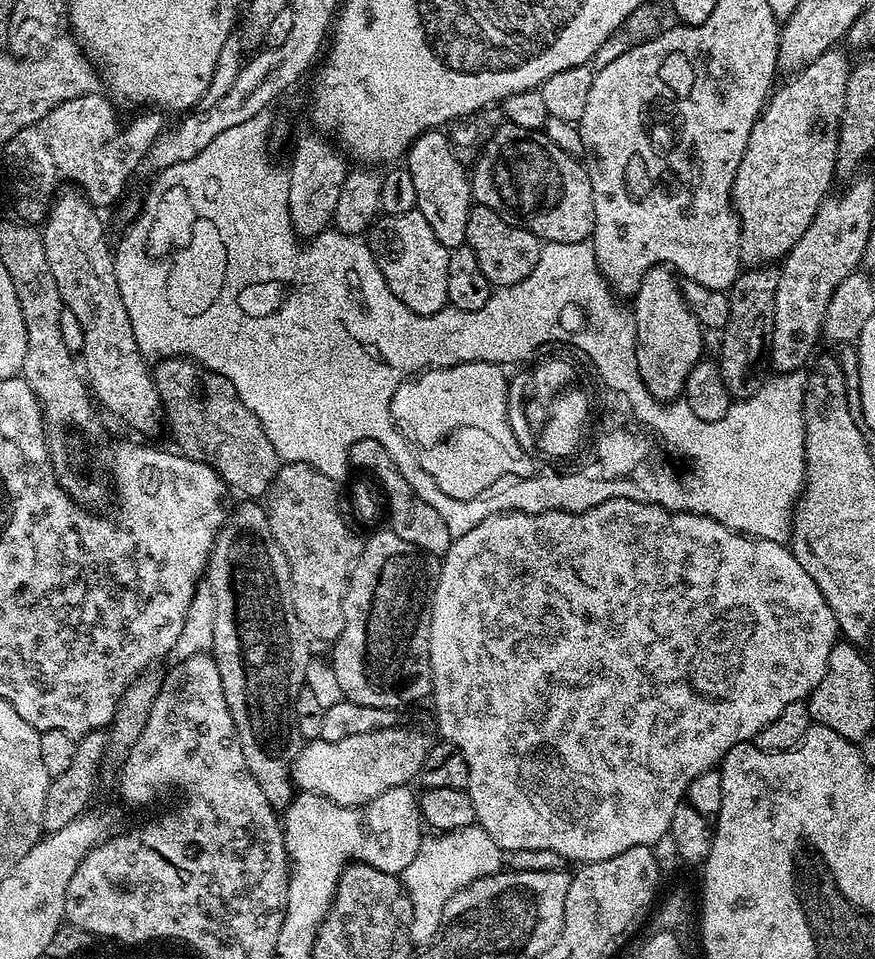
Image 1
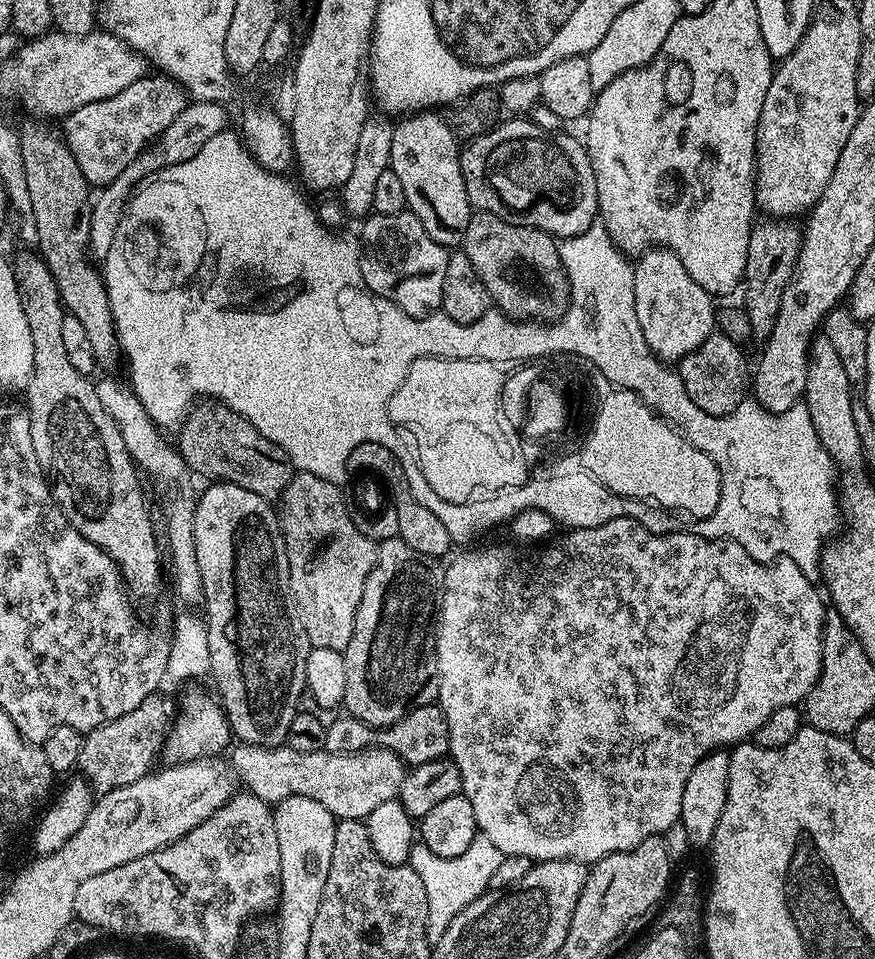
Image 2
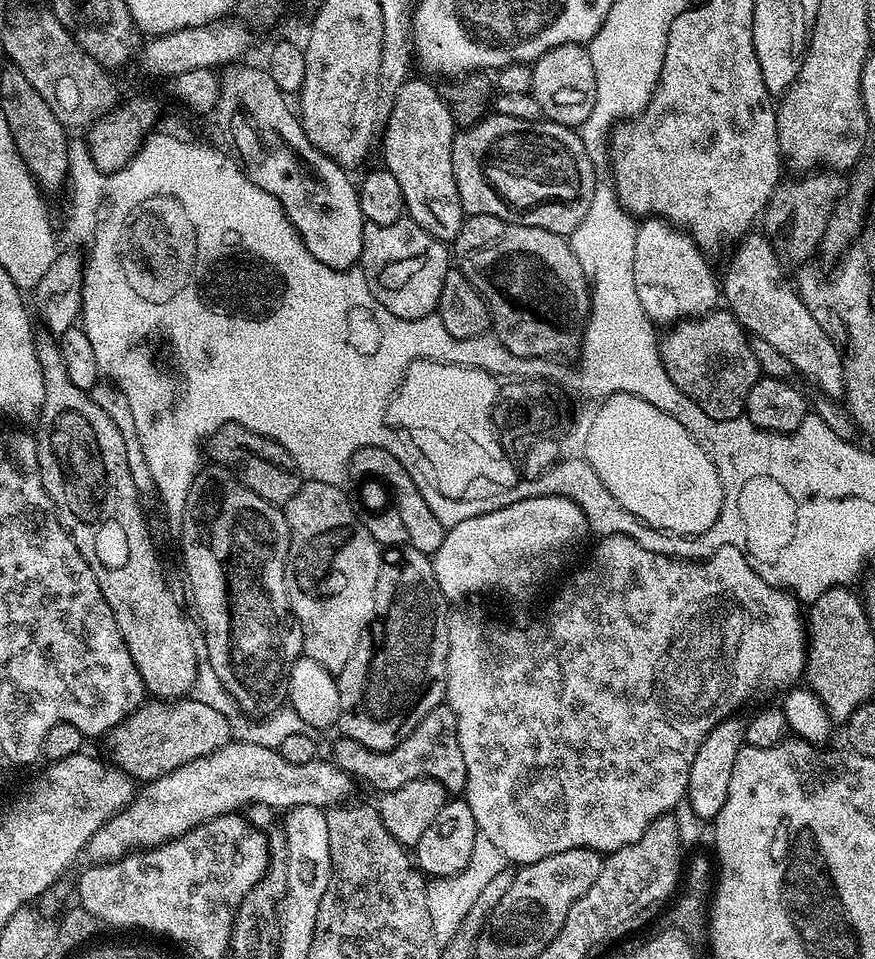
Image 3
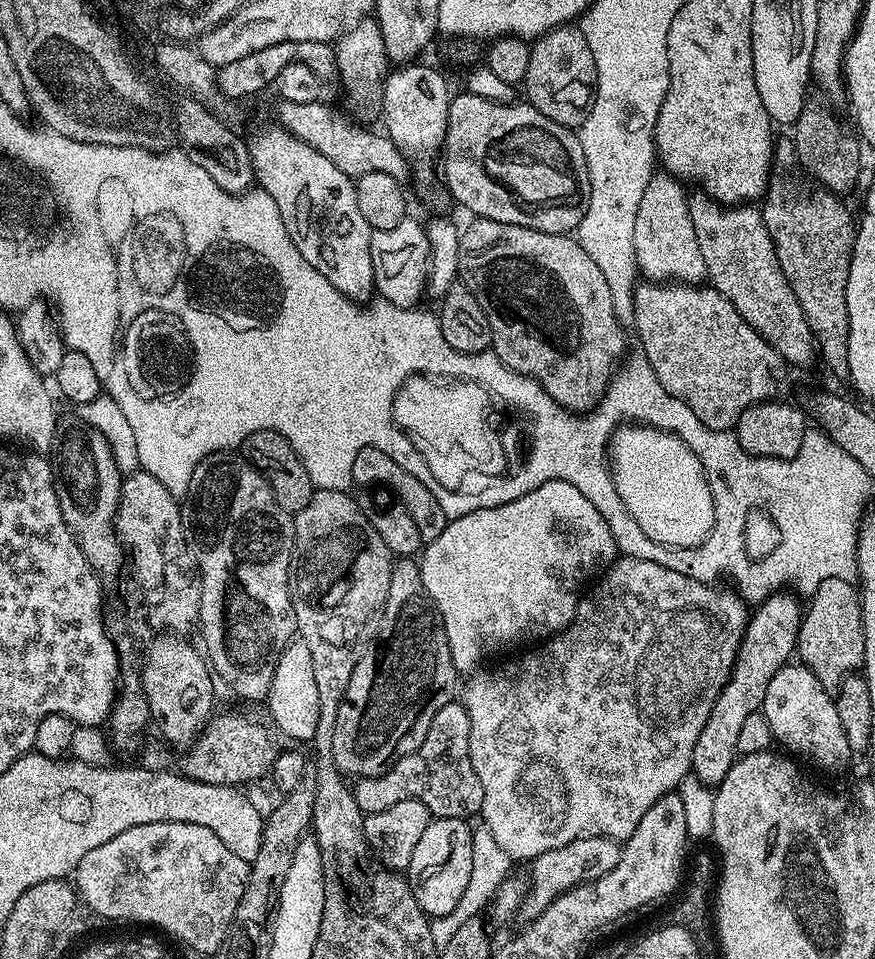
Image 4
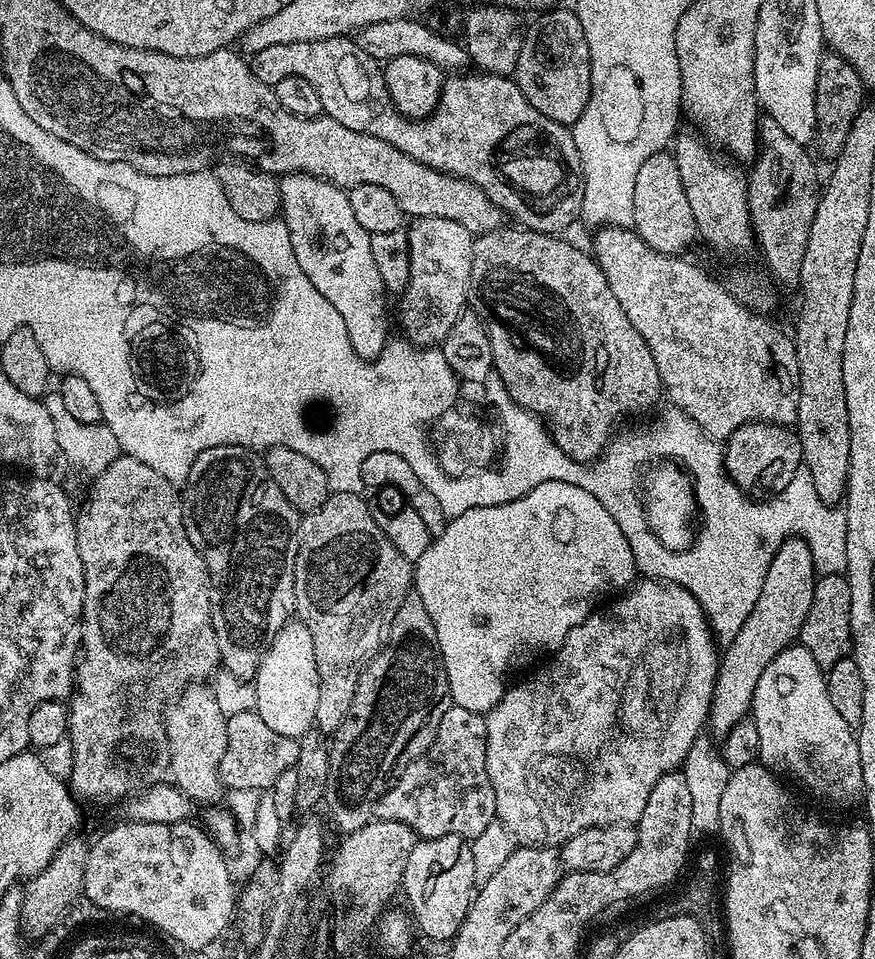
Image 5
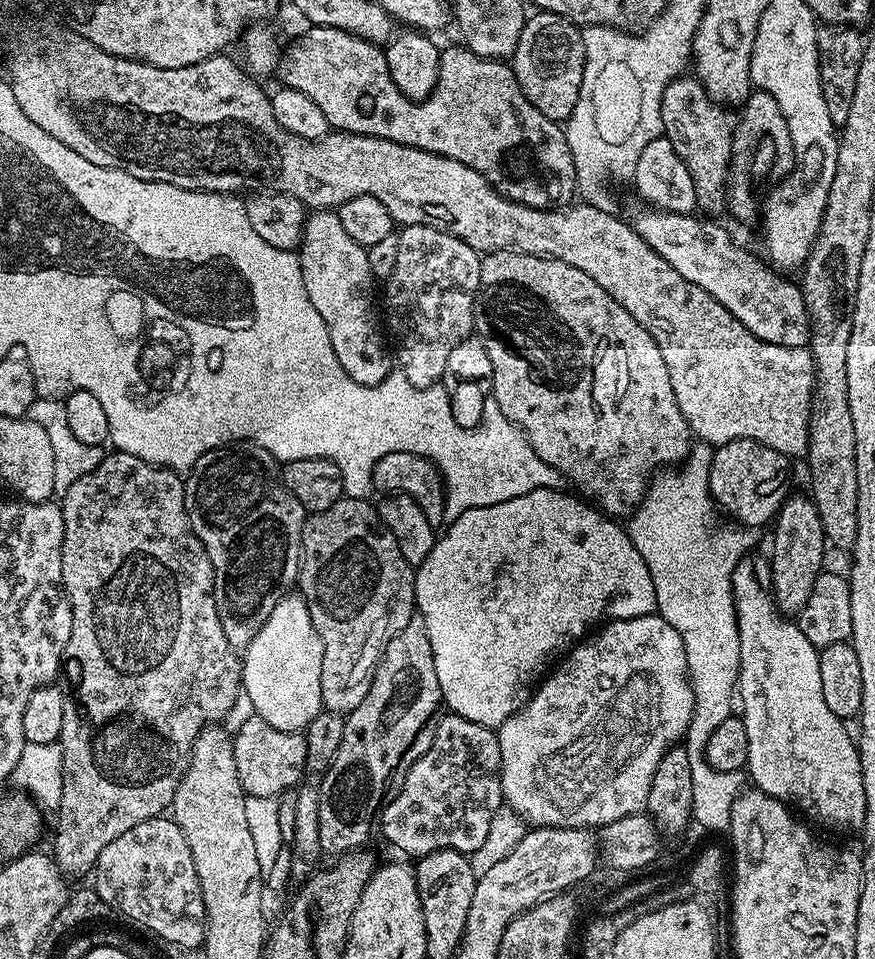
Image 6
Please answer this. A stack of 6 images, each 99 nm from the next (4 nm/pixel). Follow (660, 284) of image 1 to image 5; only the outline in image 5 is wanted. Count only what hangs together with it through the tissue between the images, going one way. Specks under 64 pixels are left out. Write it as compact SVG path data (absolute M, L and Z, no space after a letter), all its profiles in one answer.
M665 150L654 154L654 158L646 158L638 170L638 178L634 181L634 218L632 228L654 250L667 256L678 256L687 253L692 243L697 243L696 223L690 210L690 202L686 202L686 190L682 190L682 177L678 175L676 157Z

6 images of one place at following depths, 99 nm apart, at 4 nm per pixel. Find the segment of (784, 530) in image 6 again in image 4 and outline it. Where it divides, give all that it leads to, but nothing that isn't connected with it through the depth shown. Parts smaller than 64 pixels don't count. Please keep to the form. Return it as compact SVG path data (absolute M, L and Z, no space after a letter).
M791 591L773 592L759 601L749 615L730 678L726 686L722 686L722 694L718 694L714 710L710 710L710 718L706 718L706 726L702 726L702 734L698 734L698 742L694 742L691 775L698 777L703 784L715 786L730 774L730 766L734 766L738 758L736 747L741 727L750 714L763 709L770 678L793 659L802 615L799 602Z

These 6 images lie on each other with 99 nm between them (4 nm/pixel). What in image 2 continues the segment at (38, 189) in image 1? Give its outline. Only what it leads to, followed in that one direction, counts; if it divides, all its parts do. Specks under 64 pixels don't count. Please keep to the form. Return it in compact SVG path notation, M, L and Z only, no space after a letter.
M146 74L138 82L134 82L130 86L126 86L126 90L118 90L118 94L114 94L114 98L102 98L102 102L90 102L90 106L78 106L78 110L74 110L62 122L62 135L70 146L70 150L74 154L74 158L78 162L78 166L82 170L82 174L88 179L89 185L103 186L114 182L114 178L118 178L118 174L122 174L122 170L126 170L126 166L130 166L130 162L134 162L134 158L138 158L138 154L142 154L142 150L148 147L153 140L157 140L162 134L162 130L166 130L166 126L170 126L170 122L174 122L174 118L178 118L178 114L182 114L182 110L190 103L190 97L180 83L170 79L163 74Z

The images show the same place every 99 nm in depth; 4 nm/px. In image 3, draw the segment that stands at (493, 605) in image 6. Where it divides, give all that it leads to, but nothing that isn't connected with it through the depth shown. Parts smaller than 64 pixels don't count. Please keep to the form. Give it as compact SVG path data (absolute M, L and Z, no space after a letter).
M531 496L509 500L500 508L478 514L474 518L466 518L466 522L458 522L445 531L442 546L438 546L432 556L434 578L438 578L438 586L449 602L460 600L471 592L501 592L504 596L524 600L551 572L556 572L563 566L568 551L575 544L582 543L587 536L590 536L590 529L586 514L570 498Z

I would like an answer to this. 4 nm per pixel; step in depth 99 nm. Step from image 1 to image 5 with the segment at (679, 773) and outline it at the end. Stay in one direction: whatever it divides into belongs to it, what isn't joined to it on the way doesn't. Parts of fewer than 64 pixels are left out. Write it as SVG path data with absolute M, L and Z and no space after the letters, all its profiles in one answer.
M640 578L613 600L616 600L613 604L608 604L605 608L597 607L582 623L574 626L566 642L562 642L559 650L553 652L545 663L549 664L545 668L537 667L533 676L528 676L517 684L515 681L505 688L503 698L486 714L486 774L490 778L490 786L494 786L496 819L504 824L517 845L547 848L565 844L567 840L574 838L574 834L582 834L582 830L587 828L623 824L635 826L642 818L642 810L646 810L646 802L650 798L650 790L654 790L654 782L677 771L683 765L686 754L690 754L690 746L694 746L696 739L705 731L716 681L718 644L698 598L694 598L690 590L677 584Z

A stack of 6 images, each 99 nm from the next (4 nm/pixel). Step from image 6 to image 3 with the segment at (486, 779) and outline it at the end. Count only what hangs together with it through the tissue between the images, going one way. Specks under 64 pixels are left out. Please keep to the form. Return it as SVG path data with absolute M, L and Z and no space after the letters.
M446 702L430 710L397 748L375 752L362 746L362 742L340 738L332 754L334 763L342 771L357 781L373 784L380 794L398 790L398 786L406 786L406 782L414 782L414 778L434 778L442 782L449 794L463 793L466 786L466 762L462 759L462 746L458 746L458 718L454 718L454 710L450 710Z

